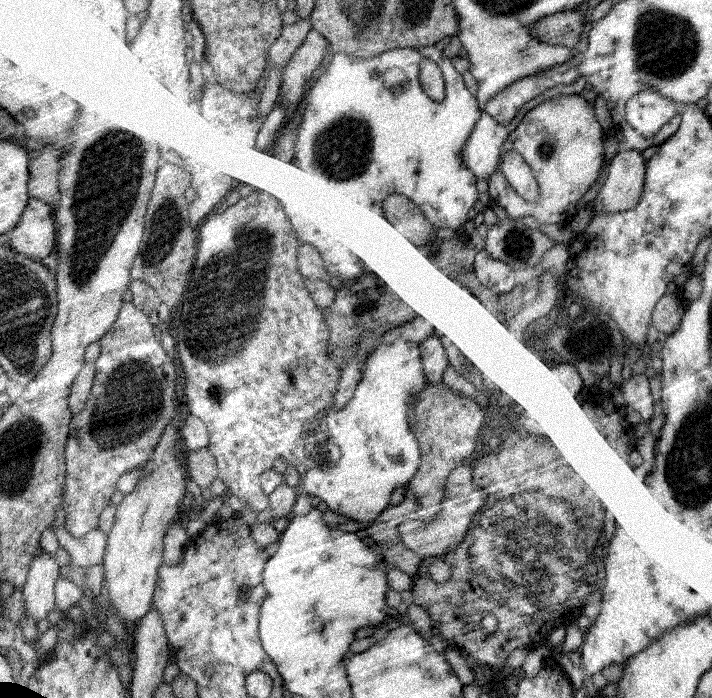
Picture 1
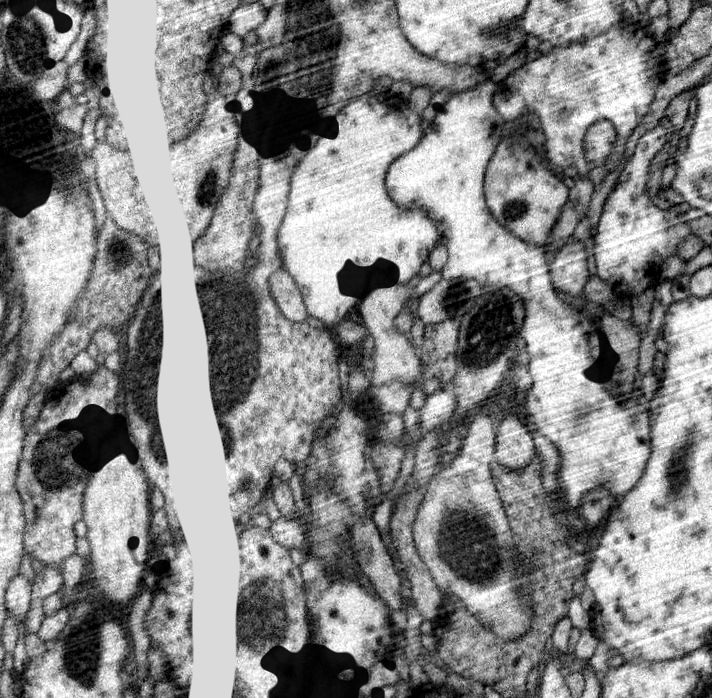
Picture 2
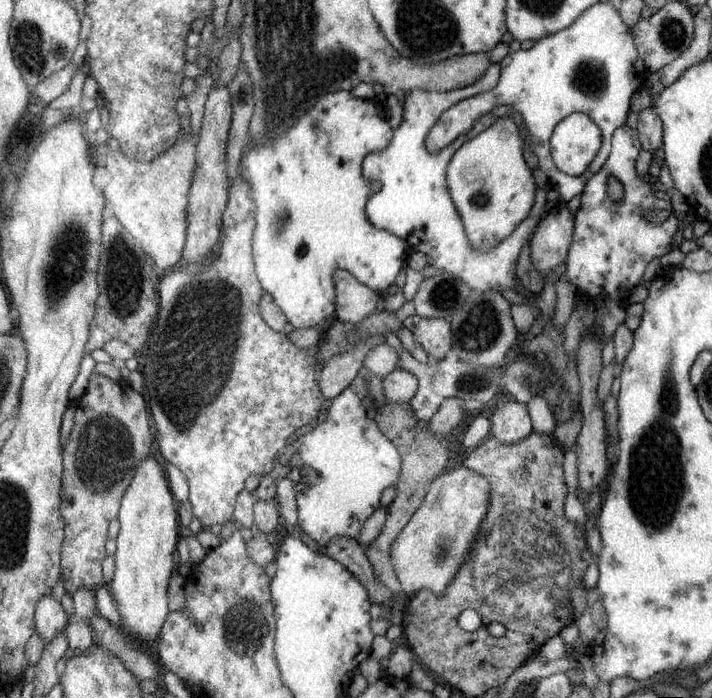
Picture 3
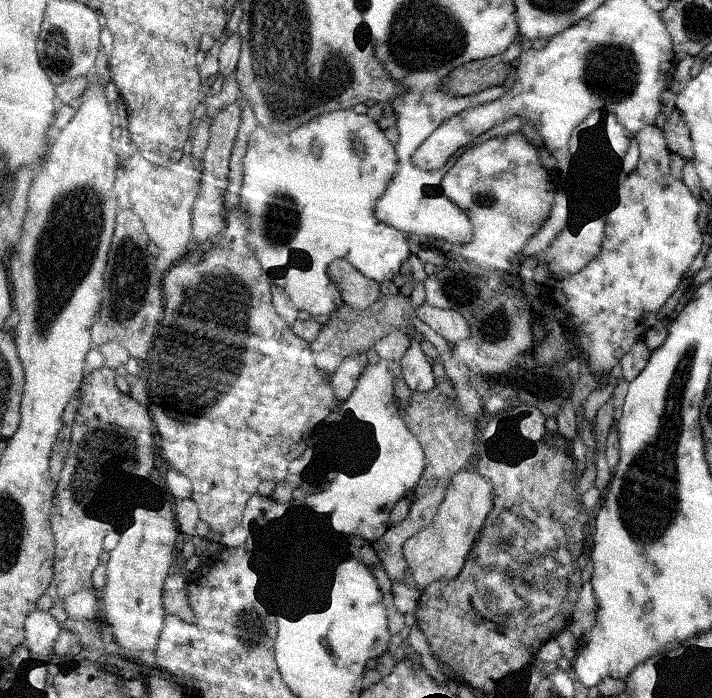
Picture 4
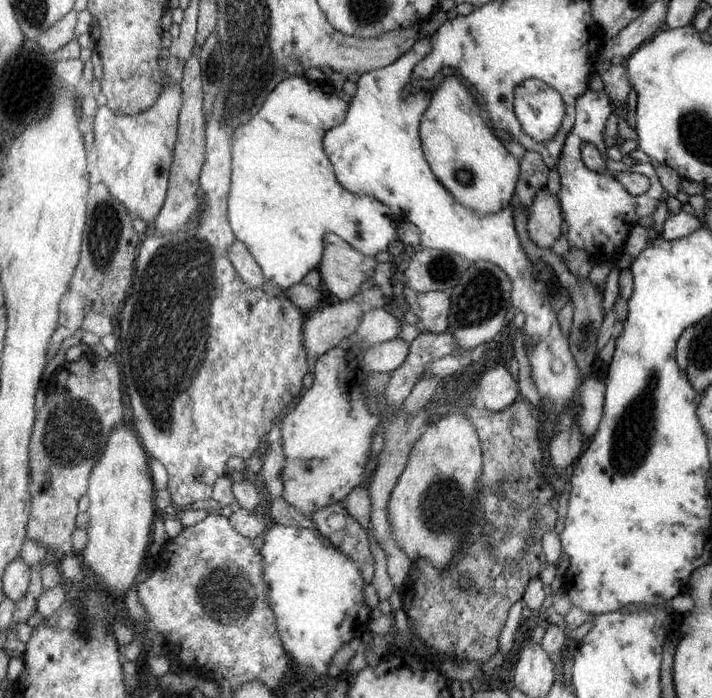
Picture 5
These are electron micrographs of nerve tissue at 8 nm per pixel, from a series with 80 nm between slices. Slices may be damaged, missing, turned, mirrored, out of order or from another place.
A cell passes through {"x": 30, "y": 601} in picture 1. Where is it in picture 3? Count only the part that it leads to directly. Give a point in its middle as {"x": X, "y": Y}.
{"x": 50, "y": 619}

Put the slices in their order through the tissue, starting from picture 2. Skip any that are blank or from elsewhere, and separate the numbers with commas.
2, 5, 3, 4, 1

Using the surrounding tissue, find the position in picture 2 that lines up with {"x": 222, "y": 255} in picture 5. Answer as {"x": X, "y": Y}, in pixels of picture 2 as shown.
{"x": 272, "y": 290}

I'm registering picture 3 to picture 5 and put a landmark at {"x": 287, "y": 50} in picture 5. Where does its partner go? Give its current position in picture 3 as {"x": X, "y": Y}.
{"x": 334, "y": 61}

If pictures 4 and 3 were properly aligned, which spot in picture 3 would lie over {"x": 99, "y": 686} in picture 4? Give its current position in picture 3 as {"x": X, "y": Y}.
{"x": 106, "y": 685}

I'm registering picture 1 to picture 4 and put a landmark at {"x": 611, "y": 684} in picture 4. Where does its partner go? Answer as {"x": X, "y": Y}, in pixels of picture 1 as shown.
{"x": 614, "y": 673}

